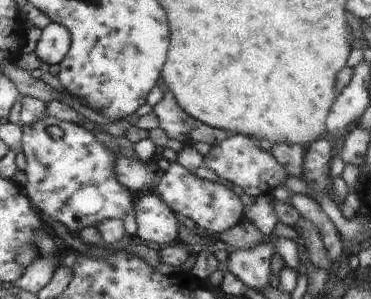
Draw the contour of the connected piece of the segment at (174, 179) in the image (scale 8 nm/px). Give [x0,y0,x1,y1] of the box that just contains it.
[154,161,244,233]

